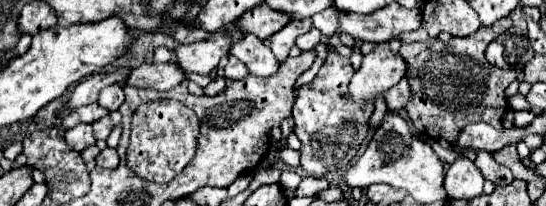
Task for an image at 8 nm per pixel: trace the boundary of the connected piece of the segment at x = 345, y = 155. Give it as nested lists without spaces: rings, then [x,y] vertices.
[[[328,44],[328,56],[316,78],[302,86],[298,90],[292,118],[294,118],[294,134],[302,142],[300,148],[300,166],[310,176],[324,176],[330,170],[342,170],[350,166],[352,158],[356,156],[358,148],[362,146],[366,134],[370,116],[374,112],[372,104],[358,104],[350,98],[348,84],[354,76],[354,68],[348,58],[340,56],[338,52],[330,50]]]

